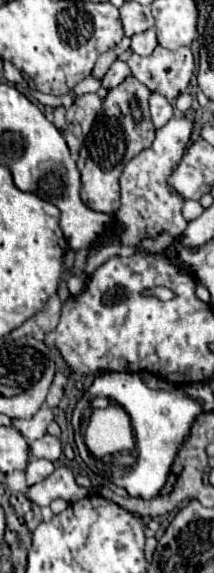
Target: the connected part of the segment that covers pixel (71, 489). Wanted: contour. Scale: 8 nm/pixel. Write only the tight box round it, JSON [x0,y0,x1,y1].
[24,466,88,506]

